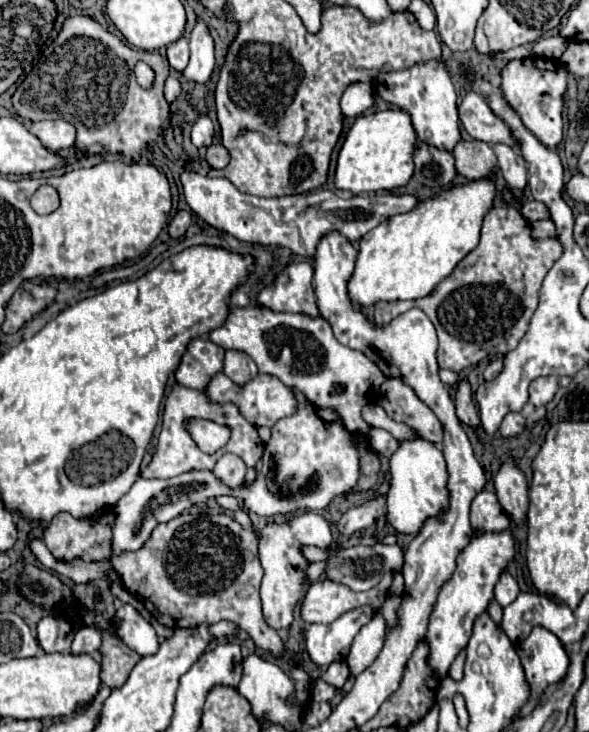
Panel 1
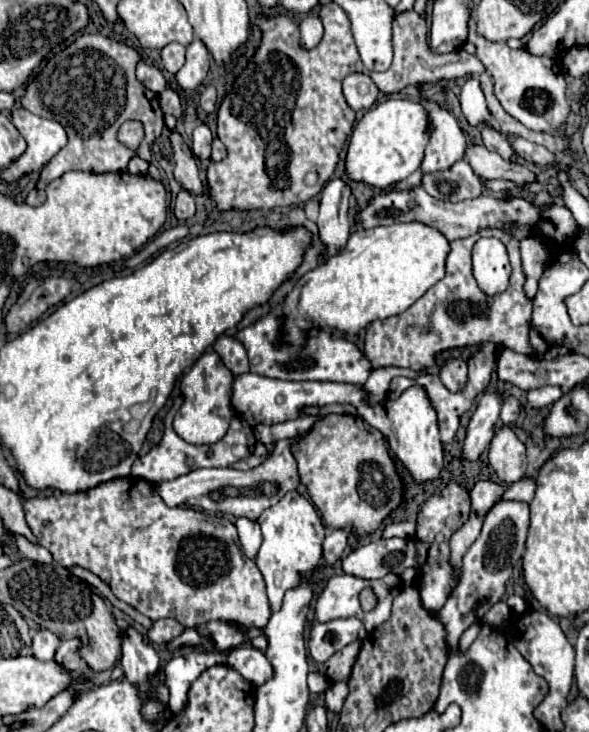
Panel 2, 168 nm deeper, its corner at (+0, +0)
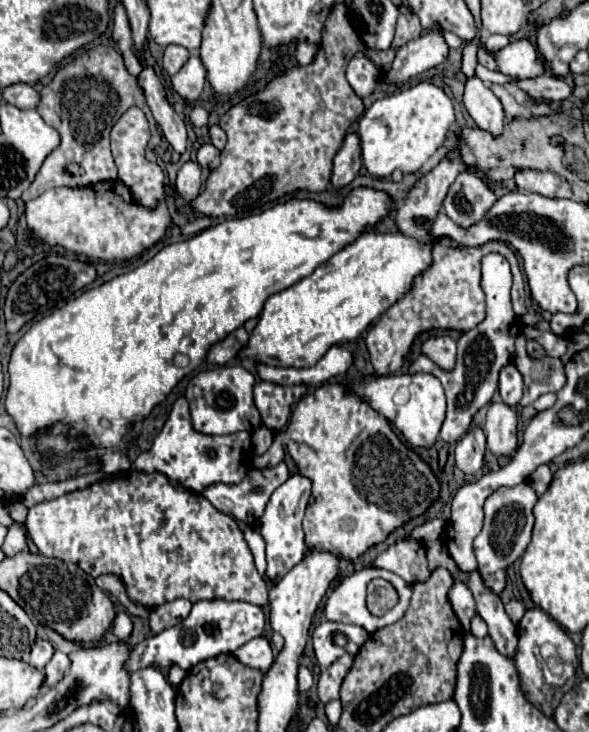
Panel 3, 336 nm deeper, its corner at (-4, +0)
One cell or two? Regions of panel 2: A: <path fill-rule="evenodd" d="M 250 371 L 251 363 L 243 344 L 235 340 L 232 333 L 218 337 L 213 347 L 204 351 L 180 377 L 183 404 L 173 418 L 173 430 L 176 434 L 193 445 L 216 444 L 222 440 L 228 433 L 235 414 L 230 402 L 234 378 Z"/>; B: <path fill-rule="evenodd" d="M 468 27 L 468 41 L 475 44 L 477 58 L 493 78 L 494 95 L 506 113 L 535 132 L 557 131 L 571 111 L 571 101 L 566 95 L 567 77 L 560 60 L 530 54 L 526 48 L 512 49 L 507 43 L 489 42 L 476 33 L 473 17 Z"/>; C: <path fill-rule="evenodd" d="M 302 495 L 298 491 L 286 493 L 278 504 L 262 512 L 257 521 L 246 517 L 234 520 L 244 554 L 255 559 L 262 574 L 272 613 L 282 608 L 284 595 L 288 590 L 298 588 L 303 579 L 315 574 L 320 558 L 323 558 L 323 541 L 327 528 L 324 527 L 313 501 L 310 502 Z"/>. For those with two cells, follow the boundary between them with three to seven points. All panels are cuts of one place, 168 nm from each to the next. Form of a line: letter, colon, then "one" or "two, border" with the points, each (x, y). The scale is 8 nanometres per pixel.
A: two, border (211, 348), (221, 362), (234, 377)
B: one
C: two, border (257, 521), (262, 541), (255, 558)

